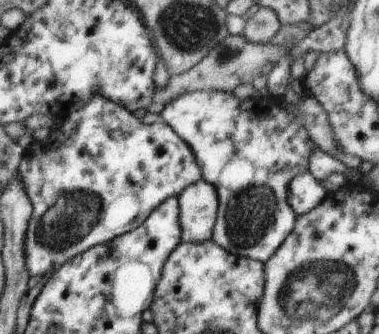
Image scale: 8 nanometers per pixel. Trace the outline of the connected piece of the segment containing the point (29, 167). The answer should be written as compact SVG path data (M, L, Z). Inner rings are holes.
M98 95L85 107L70 113L61 127L52 128L44 141L30 143L18 172L33 210L24 239L30 277L56 271L72 257L141 227L160 203L178 197L188 185L202 181L192 149L172 127L164 121L144 125L132 112Z

